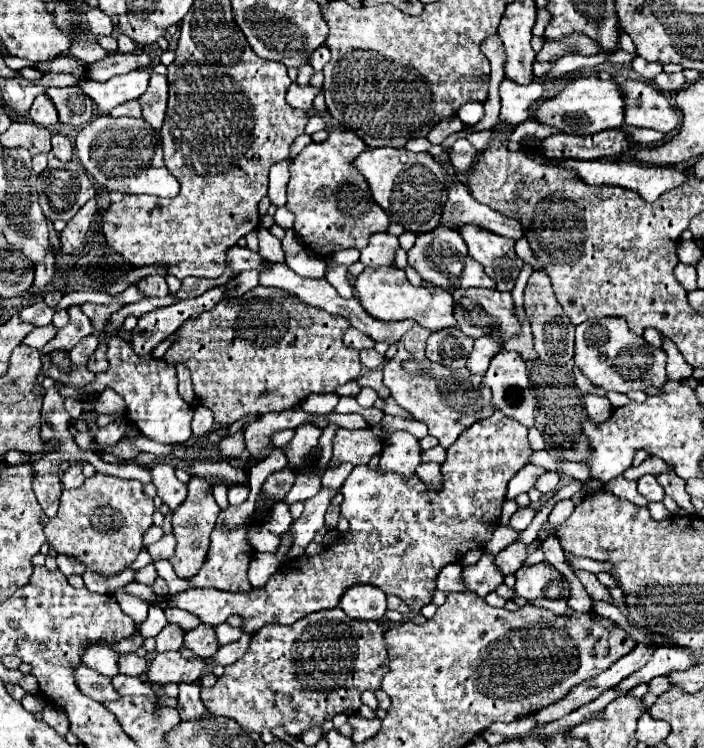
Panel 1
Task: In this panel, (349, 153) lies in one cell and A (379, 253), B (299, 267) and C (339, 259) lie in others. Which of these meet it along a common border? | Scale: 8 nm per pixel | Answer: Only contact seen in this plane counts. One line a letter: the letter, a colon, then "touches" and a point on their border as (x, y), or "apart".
A: touches (369, 237)
B: touches (315, 253)
C: touches (343, 249)

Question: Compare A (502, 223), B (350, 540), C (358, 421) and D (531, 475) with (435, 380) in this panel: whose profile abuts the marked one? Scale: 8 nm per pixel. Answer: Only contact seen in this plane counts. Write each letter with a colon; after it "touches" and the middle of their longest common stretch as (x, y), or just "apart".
A: apart
B: touches (468, 427)
C: apart
D: apart

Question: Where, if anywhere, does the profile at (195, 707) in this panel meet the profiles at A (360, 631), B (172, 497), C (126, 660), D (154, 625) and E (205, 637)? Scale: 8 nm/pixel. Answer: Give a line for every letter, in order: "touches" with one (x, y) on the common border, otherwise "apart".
A: touches (203, 702)
B: apart
C: apart
D: apart
E: apart

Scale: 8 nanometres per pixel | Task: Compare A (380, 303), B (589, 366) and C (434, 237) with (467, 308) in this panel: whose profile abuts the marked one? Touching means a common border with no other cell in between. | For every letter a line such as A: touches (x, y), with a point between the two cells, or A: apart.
A: touches (452, 308)
B: apart
C: touches (473, 287)

